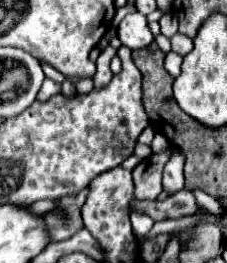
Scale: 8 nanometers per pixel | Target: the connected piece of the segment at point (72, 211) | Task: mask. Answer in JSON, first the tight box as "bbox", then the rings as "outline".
{"bbox":[44,188,88,242],"outline":[[[84,188],[80,194],[74,194],[72,198],[62,198],[60,210],[44,214],[44,220],[48,222],[48,230],[52,230],[52,240],[60,242],[64,238],[70,238],[76,230],[82,226],[80,206],[84,204],[84,198],[88,196],[88,188]]]}

